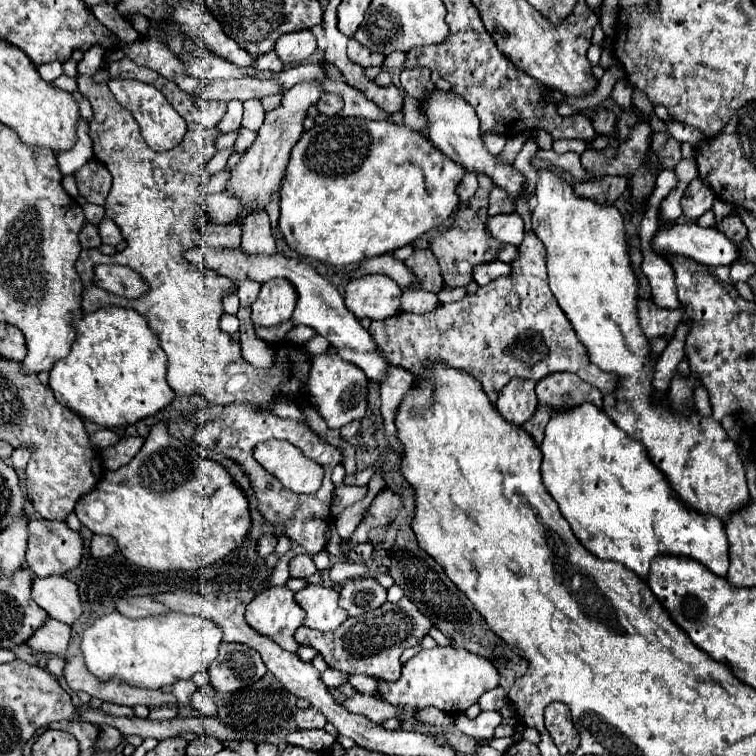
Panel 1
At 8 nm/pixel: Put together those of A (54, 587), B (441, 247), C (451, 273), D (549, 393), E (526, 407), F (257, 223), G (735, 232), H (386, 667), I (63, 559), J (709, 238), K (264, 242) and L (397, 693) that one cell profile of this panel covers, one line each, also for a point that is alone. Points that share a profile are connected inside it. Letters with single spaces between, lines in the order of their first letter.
A
B C
D
E
F K
G
H
I
J
L

